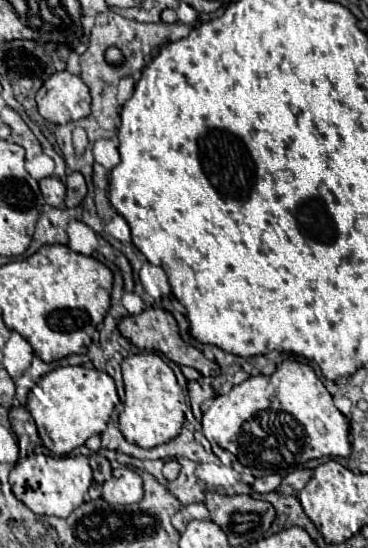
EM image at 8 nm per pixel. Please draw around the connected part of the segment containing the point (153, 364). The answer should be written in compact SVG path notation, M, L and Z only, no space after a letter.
M136 353L132 357L126 357L122 361L122 377L126 399L118 427L124 439L142 449L152 449L178 437L182 423L186 419L184 417L186 401L174 371L164 363L164 359L158 353Z

